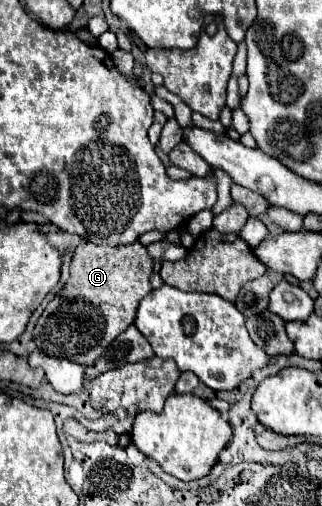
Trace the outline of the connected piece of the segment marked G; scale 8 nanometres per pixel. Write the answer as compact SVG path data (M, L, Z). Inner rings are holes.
M140 240L124 244L122 248L102 248L94 242L80 244L70 264L68 284L38 318L34 328L36 346L50 356L92 366L96 358L102 356L102 350L134 324L138 302L152 292L152 268L154 260Z

